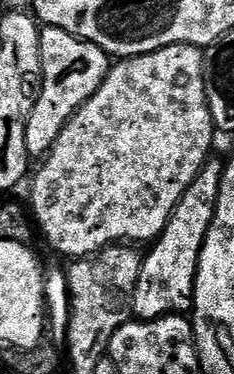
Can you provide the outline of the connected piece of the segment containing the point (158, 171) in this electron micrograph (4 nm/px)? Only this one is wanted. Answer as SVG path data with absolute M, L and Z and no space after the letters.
M173 44L143 56L128 56L119 59L104 78L100 90L96 90L96 94L92 94L92 98L88 98L88 102L84 102L84 106L78 108L74 117L64 126L64 130L60 130L56 142L50 148L50 153L41 161L42 169L38 173L36 173L37 171L33 173L33 176L35 175L34 185L30 188L30 200L34 203L35 217L33 216L33 219L36 221L37 231L41 235L42 232L46 235L47 242L60 255L70 256L69 258L85 258L94 256L97 252L102 252L111 246L121 245L123 242L133 242L138 246L146 243L149 245L161 236L163 230L168 226L180 198L184 198L184 194L196 182L200 170L212 156L210 147L214 144L216 129L212 114L206 105L205 65L203 49L195 48L192 44Z

